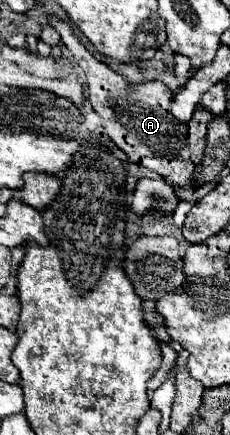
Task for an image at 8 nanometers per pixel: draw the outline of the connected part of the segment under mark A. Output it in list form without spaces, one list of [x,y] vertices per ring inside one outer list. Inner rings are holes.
[[[50,17],[48,21],[60,33],[60,39],[72,53],[74,61],[84,69],[86,83],[88,83],[88,101],[94,107],[94,111],[102,117],[102,127],[116,143],[116,147],[122,149],[130,157],[130,161],[150,171],[156,171],[174,187],[194,189],[196,185],[192,181],[194,181],[196,169],[204,161],[206,131],[208,131],[212,113],[198,107],[188,123],[180,123],[170,113],[170,103],[174,95],[162,81],[128,85],[120,73],[110,69],[106,63],[98,61],[92,53],[88,53],[88,49],[74,35],[72,27],[66,21],[58,17]]]

